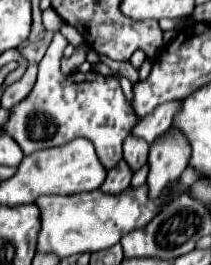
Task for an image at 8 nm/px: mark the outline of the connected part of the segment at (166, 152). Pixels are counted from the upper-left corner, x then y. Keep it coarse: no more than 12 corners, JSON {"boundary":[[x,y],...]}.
{"boundary":[[175,130],[151,144],[151,200],[187,168],[187,140]]}

